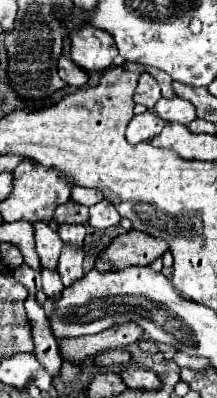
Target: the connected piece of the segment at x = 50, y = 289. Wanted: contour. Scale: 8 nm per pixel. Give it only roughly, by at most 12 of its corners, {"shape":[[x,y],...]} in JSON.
{"shape":[[43,269],[43,293],[57,301],[63,291],[57,271]]}

